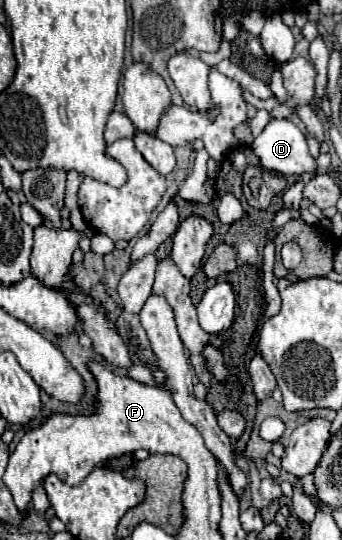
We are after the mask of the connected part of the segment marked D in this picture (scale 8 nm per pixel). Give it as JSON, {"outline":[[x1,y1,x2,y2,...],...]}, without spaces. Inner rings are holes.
{"outline":[[271,119,251,149,267,171,281,175,317,173,317,159,309,153,305,135,289,119]]}

